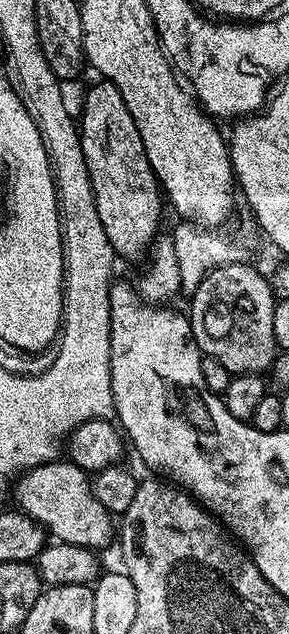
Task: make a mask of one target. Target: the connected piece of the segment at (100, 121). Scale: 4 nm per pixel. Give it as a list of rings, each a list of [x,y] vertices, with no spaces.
[[[97,79],[86,91],[85,102],[81,105],[81,117],[79,113],[79,132],[83,155],[87,159],[87,171],[91,175],[95,207],[99,211],[99,220],[103,222],[103,231],[107,231],[107,239],[111,239],[114,254],[118,258],[137,257],[141,252],[144,254],[159,233],[157,228],[161,225],[163,190],[145,154],[143,139],[139,139],[135,119],[131,119],[131,111],[127,111],[123,95],[119,95],[119,87],[115,87],[111,81]]]

